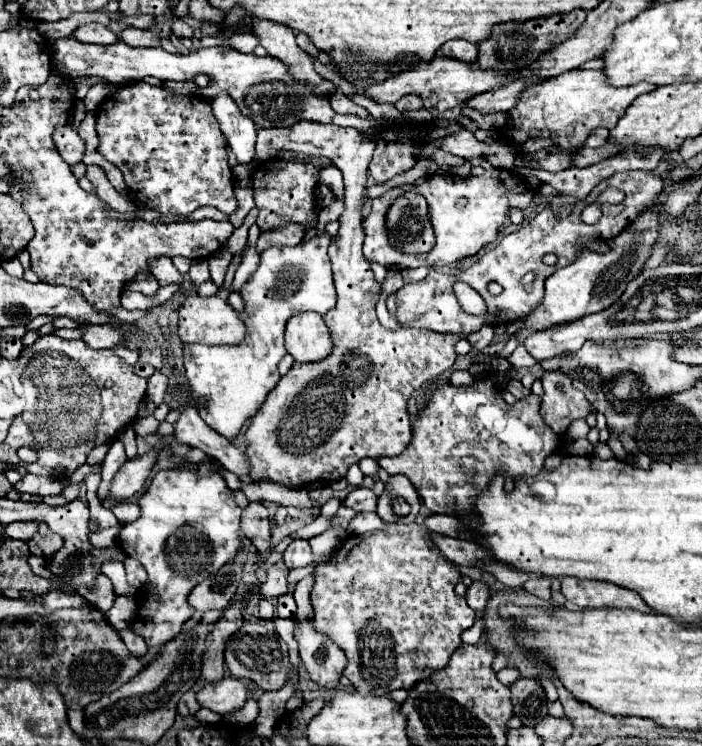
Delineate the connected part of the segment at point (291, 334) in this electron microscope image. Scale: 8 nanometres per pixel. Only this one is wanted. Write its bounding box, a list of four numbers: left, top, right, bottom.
[285,313,333,363]

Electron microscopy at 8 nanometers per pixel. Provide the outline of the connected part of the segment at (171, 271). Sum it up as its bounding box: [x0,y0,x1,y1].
[151,257,185,287]

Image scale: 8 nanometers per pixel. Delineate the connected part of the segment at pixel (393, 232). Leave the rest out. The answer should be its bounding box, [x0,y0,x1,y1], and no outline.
[385,189,435,253]

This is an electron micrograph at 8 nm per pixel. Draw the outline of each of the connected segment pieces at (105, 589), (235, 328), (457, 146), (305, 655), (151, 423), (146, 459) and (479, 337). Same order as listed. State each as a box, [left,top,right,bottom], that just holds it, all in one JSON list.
[[79,575,115,613],[179,295,247,345],[441,126,488,159],[295,625,347,689],[134,415,159,436],[107,453,157,501],[467,327,493,351]]

